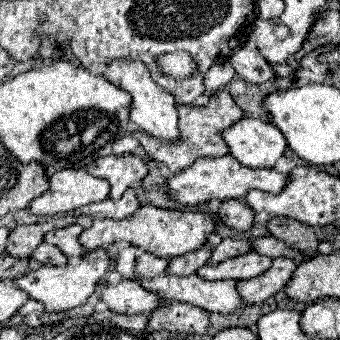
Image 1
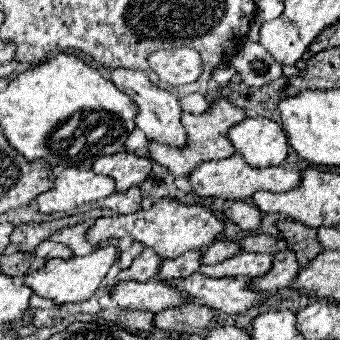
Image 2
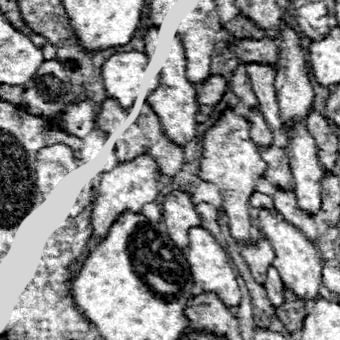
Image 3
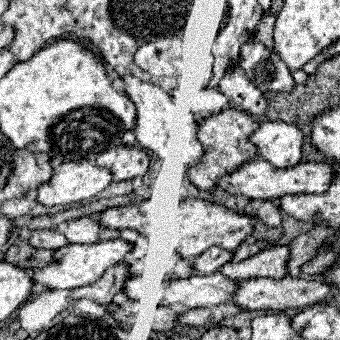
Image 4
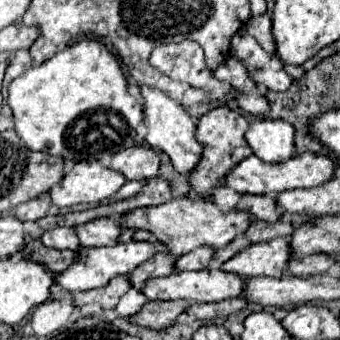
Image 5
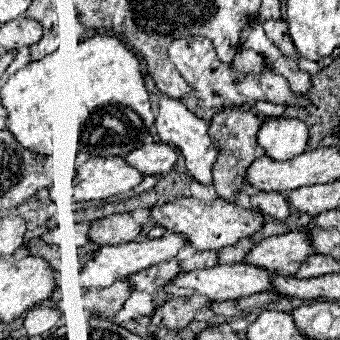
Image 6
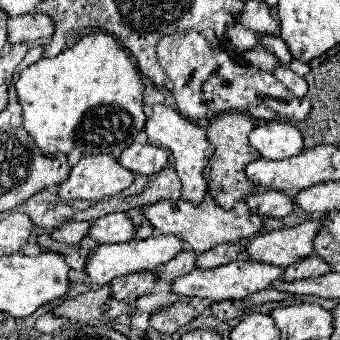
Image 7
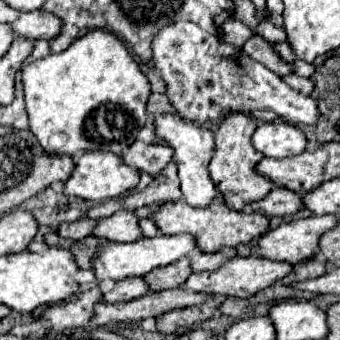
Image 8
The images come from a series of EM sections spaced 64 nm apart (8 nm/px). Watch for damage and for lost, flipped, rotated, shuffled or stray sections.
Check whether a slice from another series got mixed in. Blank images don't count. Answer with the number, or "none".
none

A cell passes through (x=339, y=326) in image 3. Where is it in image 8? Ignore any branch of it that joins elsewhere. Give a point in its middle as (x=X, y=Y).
(x=24, y=281)

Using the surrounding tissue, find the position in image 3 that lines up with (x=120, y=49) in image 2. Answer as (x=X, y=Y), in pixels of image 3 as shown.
(x=67, y=240)

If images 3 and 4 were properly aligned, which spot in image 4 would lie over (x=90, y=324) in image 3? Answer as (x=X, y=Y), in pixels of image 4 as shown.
(x=21, y=57)

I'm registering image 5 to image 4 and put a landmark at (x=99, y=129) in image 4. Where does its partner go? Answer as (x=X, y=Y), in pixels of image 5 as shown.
(x=107, y=132)

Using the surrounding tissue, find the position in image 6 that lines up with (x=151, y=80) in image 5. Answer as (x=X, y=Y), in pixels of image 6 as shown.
(x=162, y=78)

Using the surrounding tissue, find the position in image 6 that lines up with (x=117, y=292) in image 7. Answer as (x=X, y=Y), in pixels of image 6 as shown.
(x=126, y=291)

